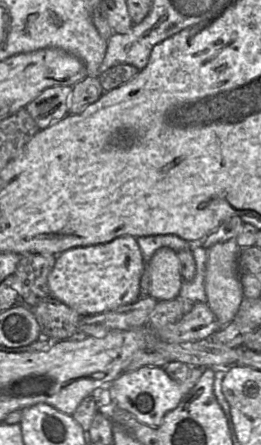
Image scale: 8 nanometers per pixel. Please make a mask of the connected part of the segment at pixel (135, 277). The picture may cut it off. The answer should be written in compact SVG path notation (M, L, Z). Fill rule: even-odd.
M117 237L105 243L69 249L56 257L48 275L50 296L81 316L95 315L130 305L141 297L140 281L145 270L136 238Z

